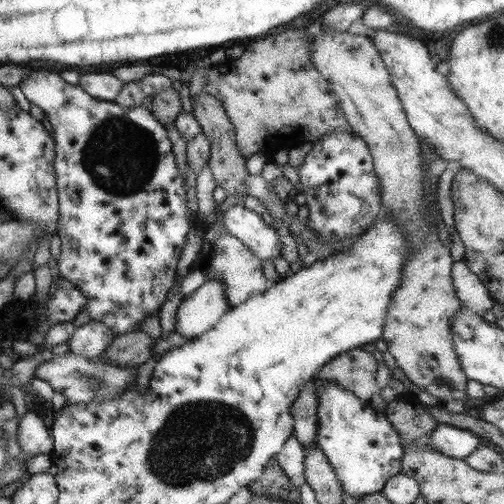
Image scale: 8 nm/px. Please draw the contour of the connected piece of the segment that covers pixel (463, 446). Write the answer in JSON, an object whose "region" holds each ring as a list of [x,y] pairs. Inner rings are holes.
{"region":[[[440,423],[436,427],[436,431],[432,431],[426,437],[426,444],[430,446],[430,449],[434,449],[444,456],[466,460],[466,457],[470,453],[474,453],[483,443],[482,438],[472,432],[460,430],[454,425]]]}

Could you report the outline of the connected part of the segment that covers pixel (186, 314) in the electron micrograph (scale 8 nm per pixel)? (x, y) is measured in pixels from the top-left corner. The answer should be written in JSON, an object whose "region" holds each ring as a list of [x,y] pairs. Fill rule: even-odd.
{"region":[[[210,279],[189,297],[182,299],[176,312],[174,331],[194,340],[216,325],[229,308],[224,283]]]}

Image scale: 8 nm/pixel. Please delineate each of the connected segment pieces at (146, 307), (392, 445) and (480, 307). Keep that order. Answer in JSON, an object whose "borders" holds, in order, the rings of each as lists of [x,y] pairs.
{"borders":[[[[34,70],[30,76],[26,76],[19,85],[24,96],[31,105],[38,106],[50,121],[54,129],[55,141],[55,173],[56,186],[59,198],[59,220],[57,223],[58,235],[61,238],[60,257],[57,260],[59,266],[58,272],[60,277],[70,281],[82,291],[86,296],[86,307],[76,315],[73,324],[76,327],[82,326],[91,320],[103,322],[111,328],[116,335],[134,331],[136,324],[140,324],[146,316],[152,314],[158,315],[162,305],[166,302],[166,296],[172,288],[172,284],[176,279],[176,264],[180,260],[180,255],[184,246],[186,246],[186,236],[192,228],[192,220],[190,220],[190,212],[188,208],[188,196],[186,188],[183,184],[184,179],[178,171],[175,156],[171,150],[171,142],[167,136],[167,130],[156,118],[151,114],[146,106],[136,106],[125,110],[115,102],[105,102],[90,97],[80,86],[73,86],[65,82],[58,72],[46,72],[46,70]]],[[[318,384],[315,392],[318,396],[316,446],[326,455],[343,491],[355,499],[382,492],[386,481],[402,470],[404,448],[398,431],[384,412],[368,408],[368,404],[340,384]]],[[[463,260],[452,264],[452,284],[456,289],[456,297],[460,299],[462,307],[470,309],[472,313],[484,318],[485,312],[494,307],[494,299],[484,287],[484,283],[476,274],[470,271],[468,265]]]]}

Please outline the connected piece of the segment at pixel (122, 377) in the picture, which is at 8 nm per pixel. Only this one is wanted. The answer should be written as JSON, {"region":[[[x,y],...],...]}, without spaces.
{"region":[[[72,352],[64,356],[55,355],[52,360],[42,362],[36,366],[34,377],[46,380],[58,394],[64,394],[64,398],[72,404],[88,404],[88,402],[104,402],[120,396],[128,384],[134,384],[138,371],[136,367],[120,367],[116,363],[110,363],[103,358],[87,360],[84,356],[77,356]]]}

